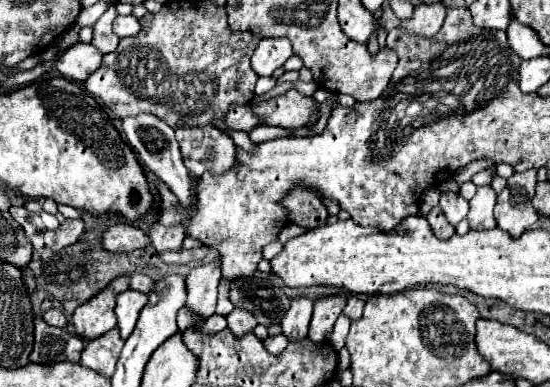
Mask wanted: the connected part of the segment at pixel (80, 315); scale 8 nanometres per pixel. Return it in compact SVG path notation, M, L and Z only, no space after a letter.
M119 276L105 290L101 290L81 306L77 306L71 316L77 336L81 336L83 340L93 340L105 334L107 330L115 328L117 318L113 316L113 296L127 288L129 288L129 278Z

